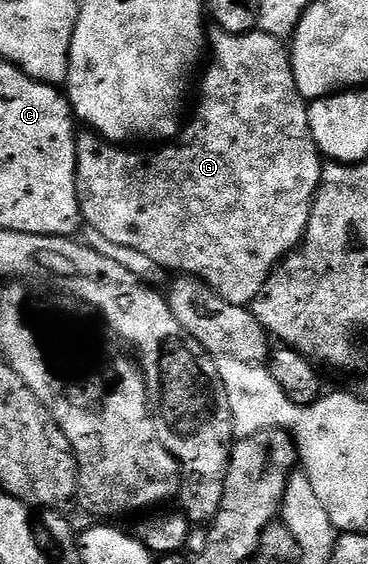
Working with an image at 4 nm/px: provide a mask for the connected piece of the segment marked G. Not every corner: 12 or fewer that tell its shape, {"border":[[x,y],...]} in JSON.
{"border":[[210,40],[157,152],[76,142],[104,240],[248,306],[326,160],[289,45]]}

